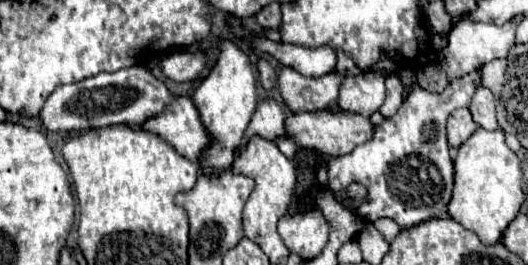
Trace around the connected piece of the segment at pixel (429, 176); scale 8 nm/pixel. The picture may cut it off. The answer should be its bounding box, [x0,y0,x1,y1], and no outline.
[329,68,479,228]

